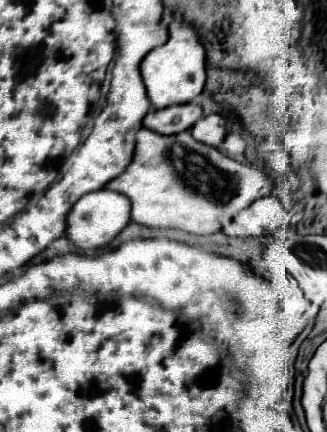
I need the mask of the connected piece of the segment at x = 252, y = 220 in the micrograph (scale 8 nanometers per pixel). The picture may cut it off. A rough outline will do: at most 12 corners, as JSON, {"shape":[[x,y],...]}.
{"shape":[[275,197],[239,213],[227,235],[259,237],[289,227],[291,213]]}

